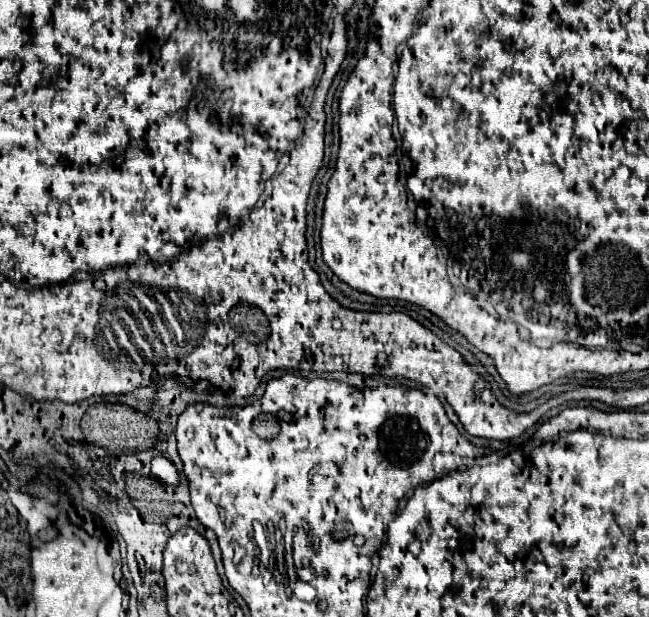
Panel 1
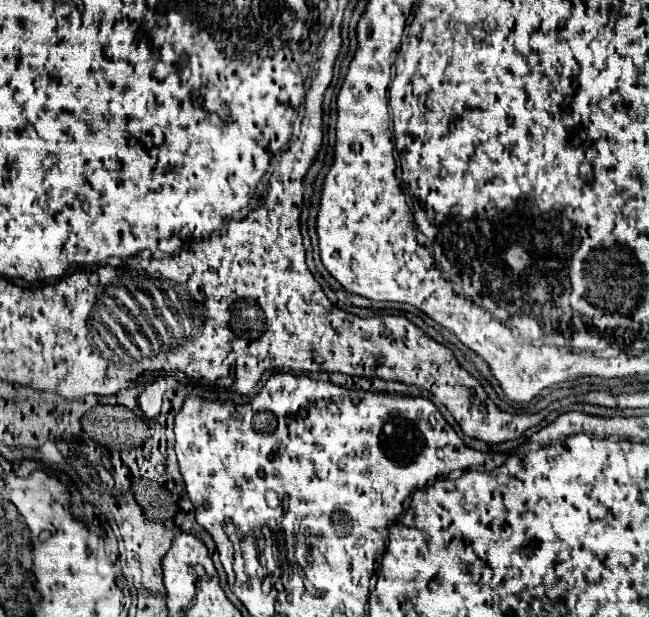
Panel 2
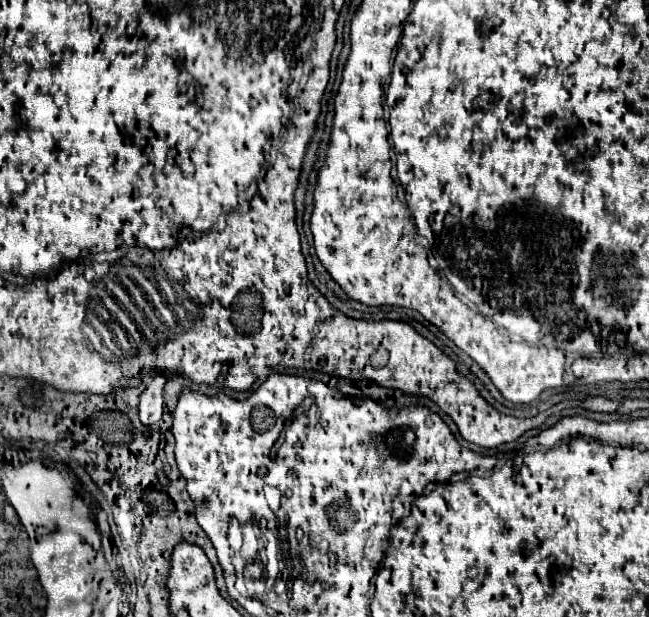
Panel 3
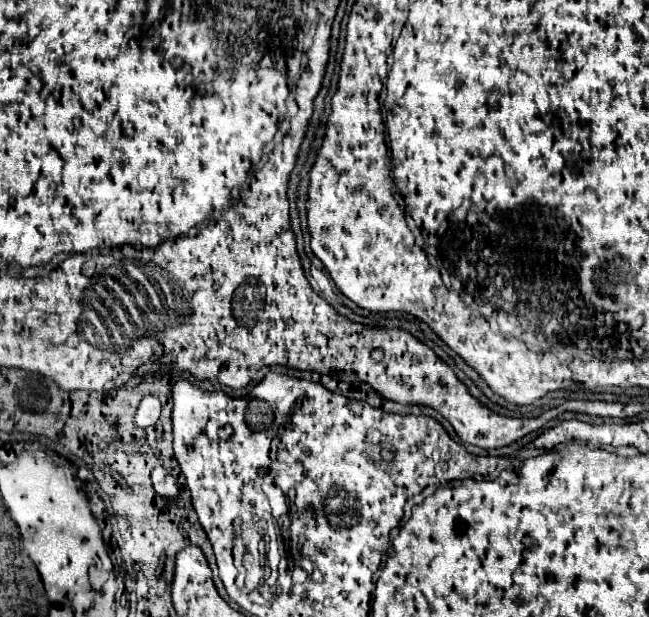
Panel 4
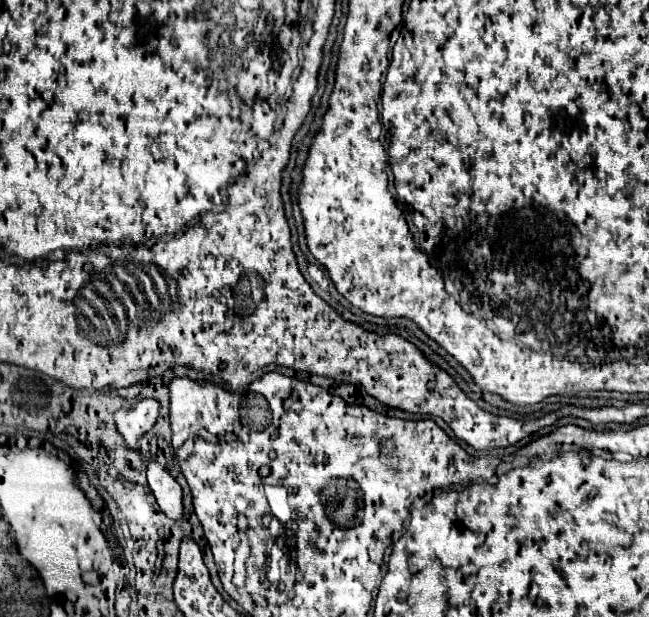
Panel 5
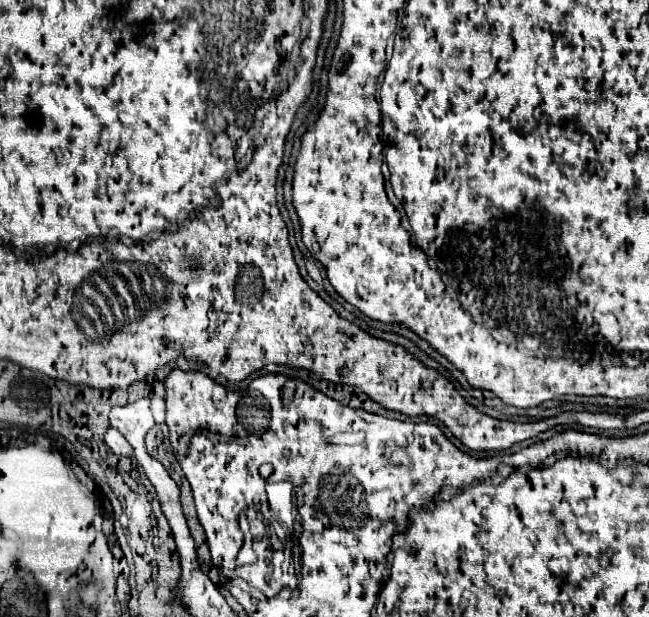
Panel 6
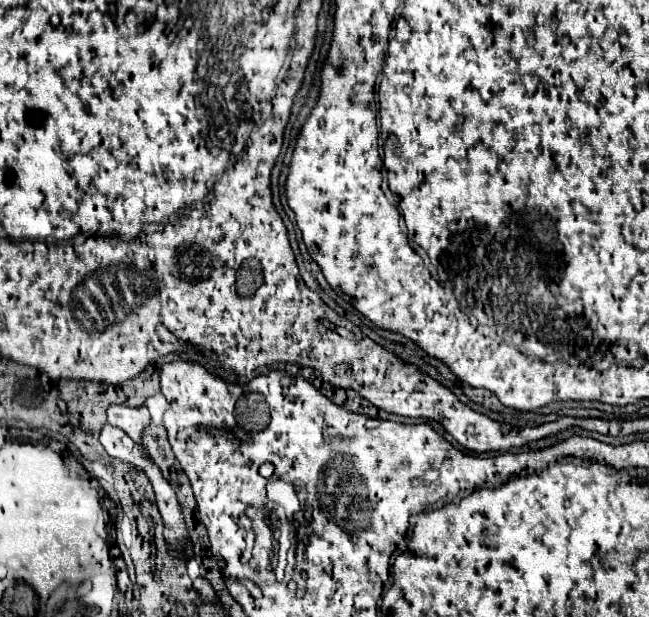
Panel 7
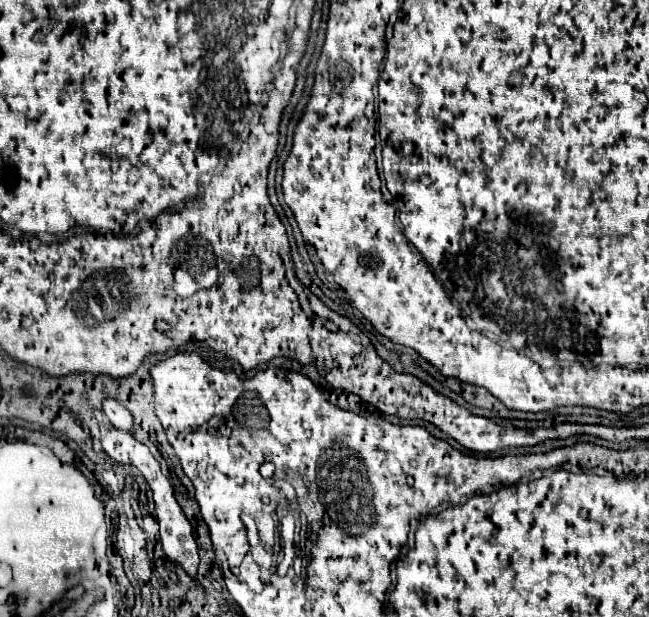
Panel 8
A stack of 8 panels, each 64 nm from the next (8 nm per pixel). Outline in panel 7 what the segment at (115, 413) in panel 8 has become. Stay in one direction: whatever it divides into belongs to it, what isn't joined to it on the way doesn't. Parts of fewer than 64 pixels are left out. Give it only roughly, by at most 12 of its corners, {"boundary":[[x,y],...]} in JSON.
{"boundary":[[112,404],[108,424],[122,428],[140,442],[150,424],[146,406],[128,408]]}

